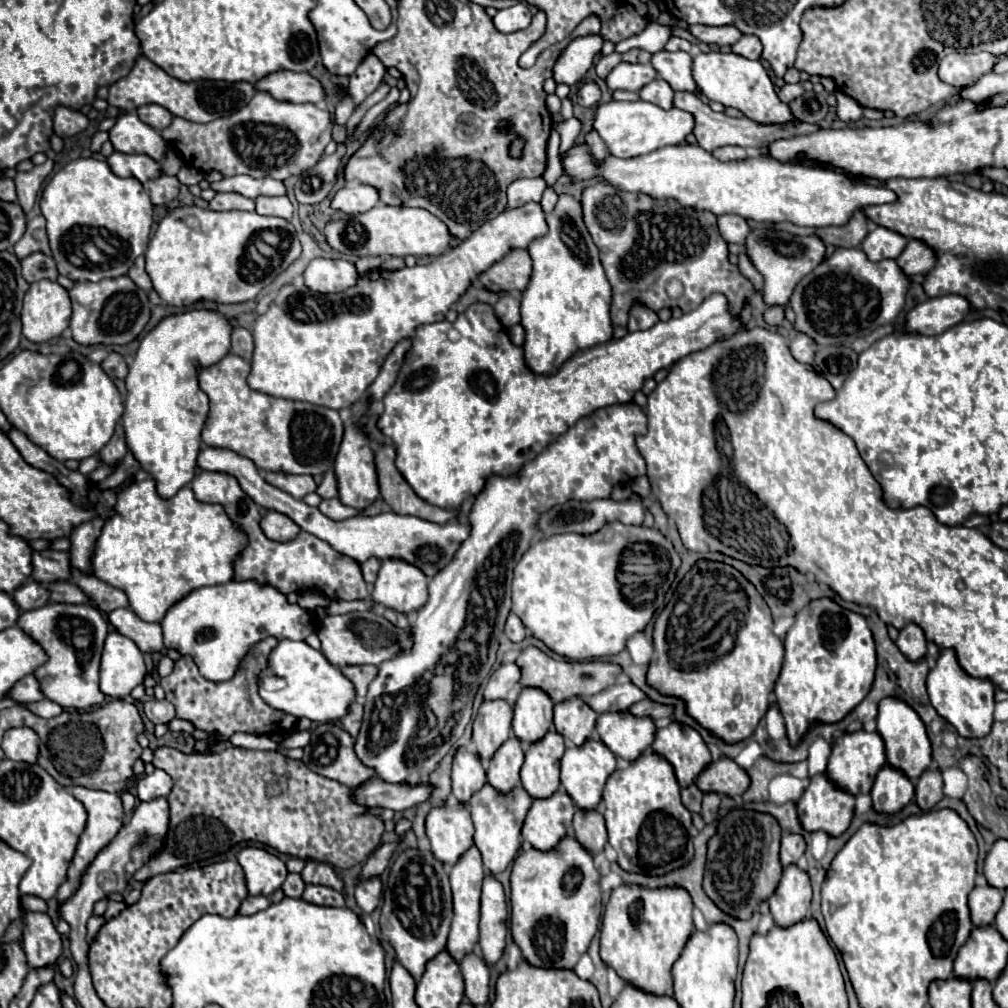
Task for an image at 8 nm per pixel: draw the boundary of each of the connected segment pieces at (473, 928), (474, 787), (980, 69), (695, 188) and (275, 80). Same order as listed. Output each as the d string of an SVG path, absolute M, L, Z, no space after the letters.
M471 846L467 852L459 856L459 860L451 866L451 890L453 890L453 908L455 916L451 922L451 932L447 940L447 950L457 958L457 962L469 954L469 950L477 948L479 942L479 896L481 896L481 878L485 876L483 860L477 846Z
M465 748L457 750L455 760L453 760L451 782L453 782L453 796L459 802L467 802L471 794L477 792L487 782L485 768L481 764L479 754L469 752Z
M989 52L977 54L949 54L939 64L939 78L951 86L973 84L983 74L991 72L997 62L997 56Z
M577 144L559 158L563 164L563 174L573 182L601 178L605 184L627 192L643 192L657 200L673 198L683 206L709 210L715 216L737 214L755 222L793 222L809 228L843 226L857 210L877 204L891 204L897 200L893 190L865 184L863 176L839 174L825 168L807 168L801 164L785 166L765 156L747 158L741 162L719 162L699 144L665 146L635 158L617 158L609 154L603 162L593 158L589 144Z
M279 70L257 80L255 90L271 94L275 100L283 102L321 102L325 98L325 90L321 84L307 72L289 72Z

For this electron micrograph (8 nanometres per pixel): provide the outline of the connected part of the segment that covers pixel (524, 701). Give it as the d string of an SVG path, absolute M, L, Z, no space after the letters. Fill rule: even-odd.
M521 688L513 708L513 732L519 740L537 742L553 724L553 702L541 688Z

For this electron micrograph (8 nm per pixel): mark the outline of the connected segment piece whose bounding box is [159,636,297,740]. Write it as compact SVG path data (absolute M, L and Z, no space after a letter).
M269 636L257 642L239 664L235 676L227 682L211 682L203 678L193 662L193 658L183 656L175 662L175 668L169 676L161 678L161 686L165 690L165 698L175 706L177 718L185 718L193 722L199 730L207 732L219 732L223 740L229 740L235 732L247 732L247 734L289 734L297 726L297 718L275 710L271 706L265 706L261 702L261 696L257 694L257 674L265 668L265 658L269 656L269 650L277 646L277 638Z

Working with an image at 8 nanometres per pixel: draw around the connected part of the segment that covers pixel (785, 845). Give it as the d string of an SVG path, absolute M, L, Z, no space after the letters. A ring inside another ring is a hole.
M785 832L781 838L781 862L783 866L787 866L789 862L797 862L805 852L805 840L801 834L791 834Z

